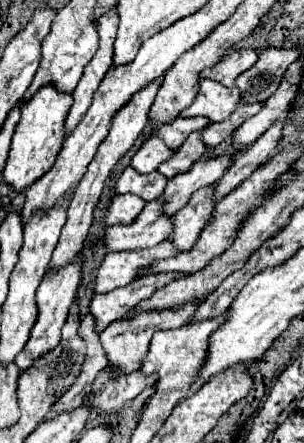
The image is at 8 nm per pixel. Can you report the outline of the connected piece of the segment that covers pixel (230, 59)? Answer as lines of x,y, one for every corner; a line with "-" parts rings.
232,50
226,56
226,60
222,60
222,64
206,68
206,72
202,72
202,78
216,80
224,86
234,86
236,78
250,66
254,66
256,60
258,60
256,50

